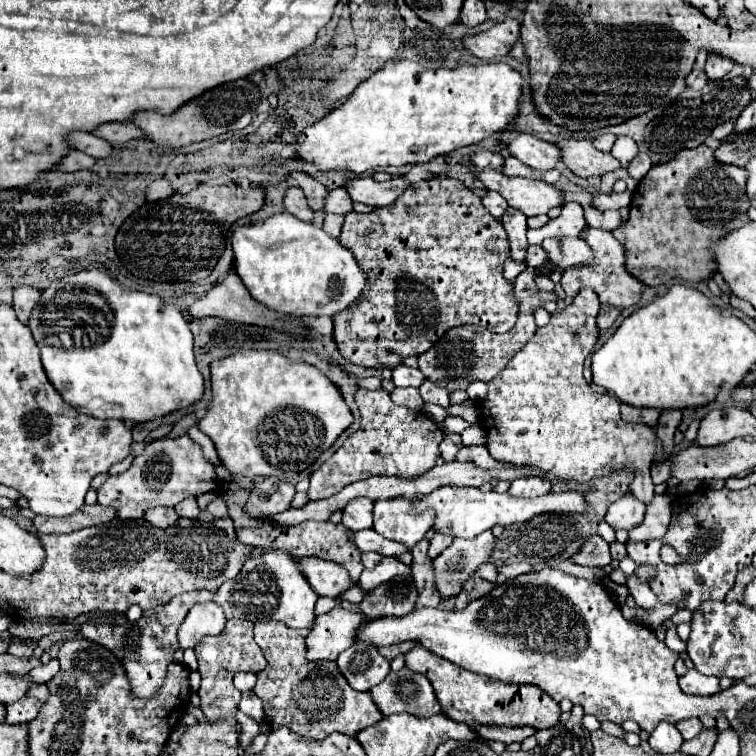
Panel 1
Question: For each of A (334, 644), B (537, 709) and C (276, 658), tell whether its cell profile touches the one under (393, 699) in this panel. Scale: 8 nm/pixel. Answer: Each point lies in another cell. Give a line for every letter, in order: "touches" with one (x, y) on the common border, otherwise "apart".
A: apart
B: touches (429, 683)
C: touches (375, 704)

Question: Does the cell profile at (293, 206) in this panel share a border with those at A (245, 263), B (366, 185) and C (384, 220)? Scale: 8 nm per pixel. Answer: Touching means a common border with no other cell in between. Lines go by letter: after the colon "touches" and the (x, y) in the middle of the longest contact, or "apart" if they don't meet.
A: touches (298, 217)
B: apart
C: apart

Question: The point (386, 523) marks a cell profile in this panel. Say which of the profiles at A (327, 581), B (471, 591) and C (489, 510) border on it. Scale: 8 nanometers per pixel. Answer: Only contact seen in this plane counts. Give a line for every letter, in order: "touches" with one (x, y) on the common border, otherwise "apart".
A: apart
B: apart
C: touches (426, 508)

